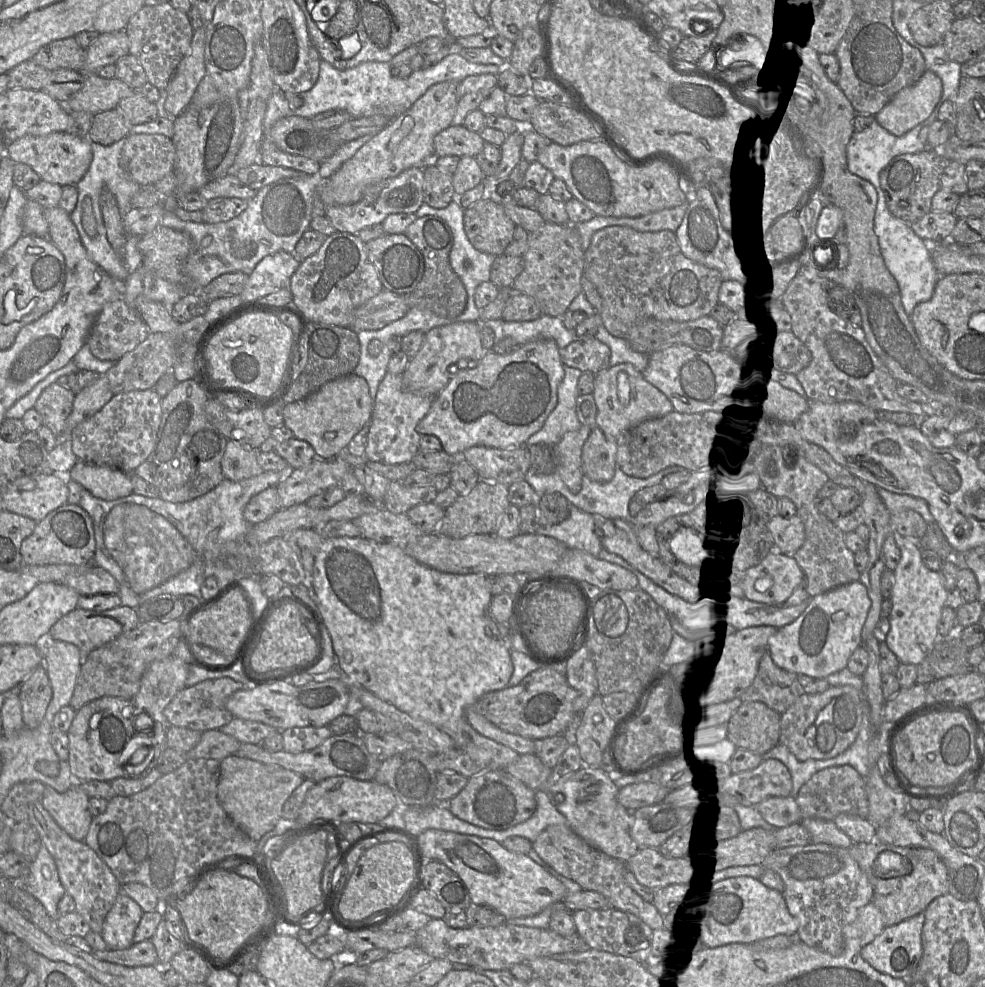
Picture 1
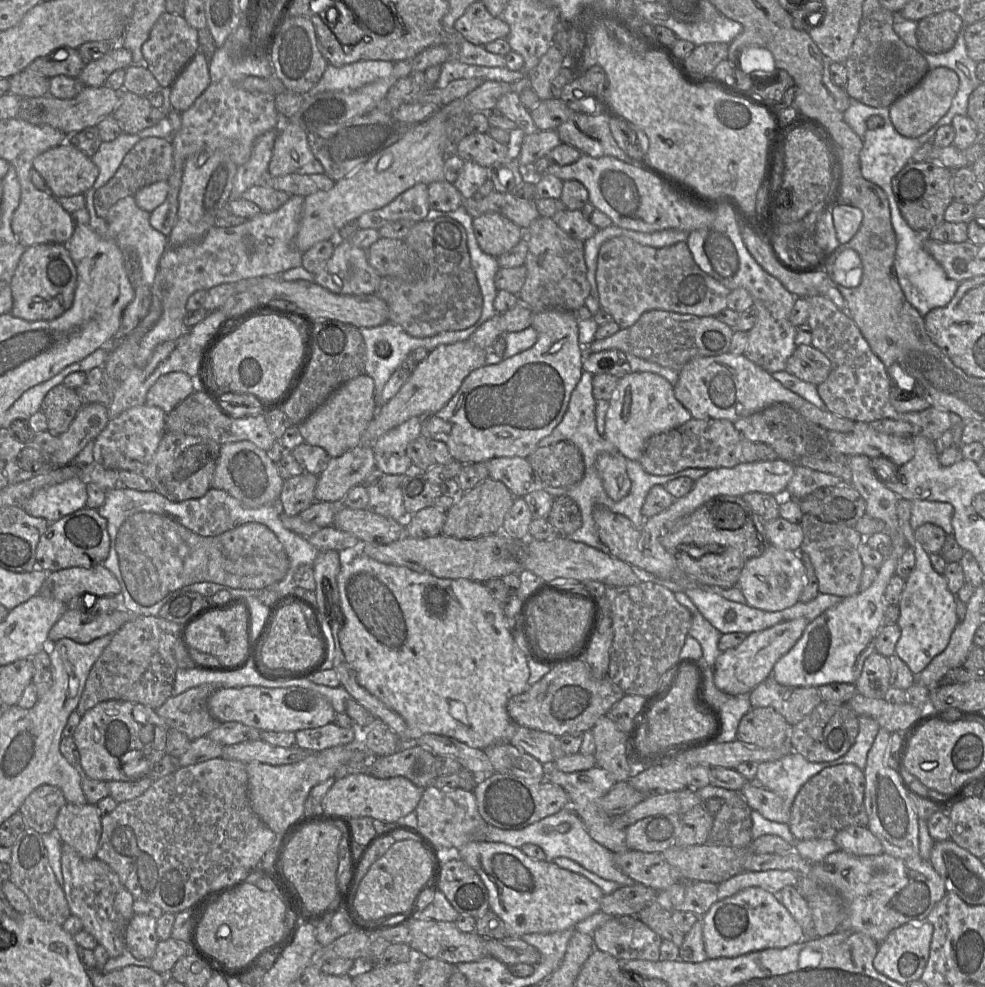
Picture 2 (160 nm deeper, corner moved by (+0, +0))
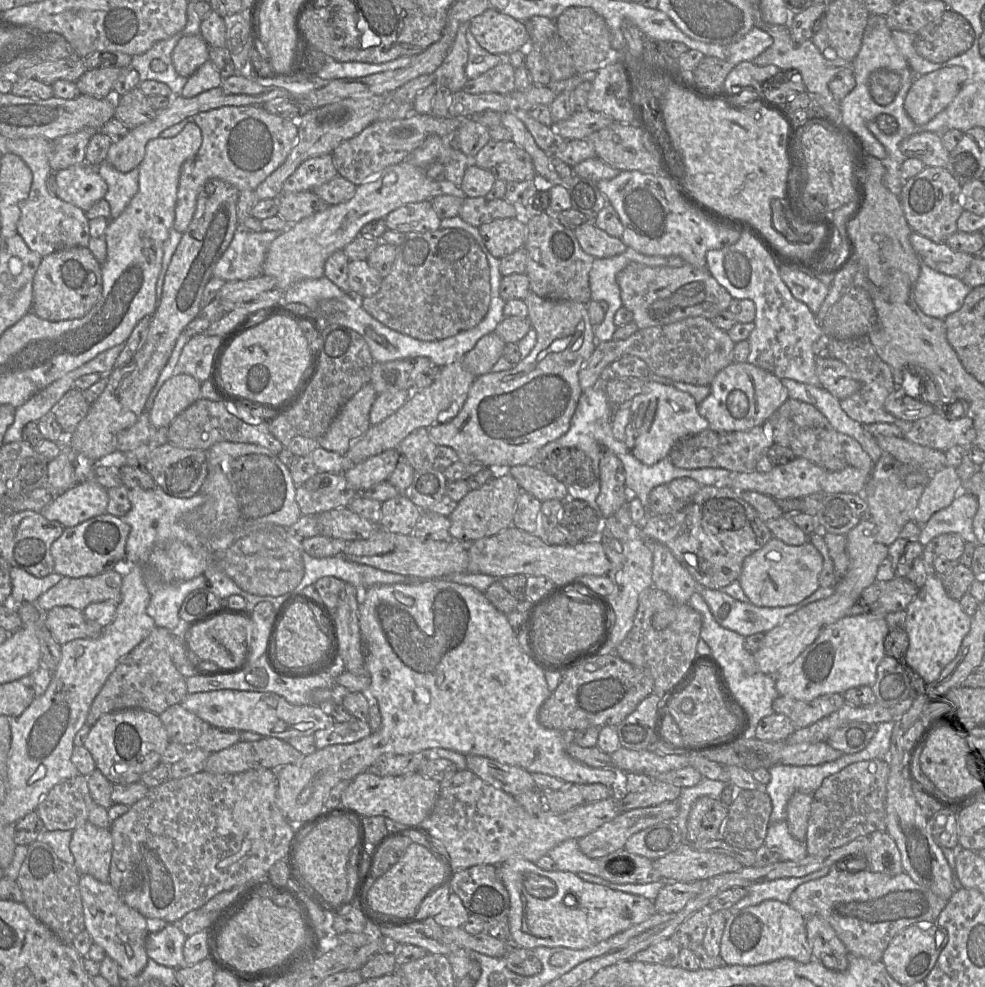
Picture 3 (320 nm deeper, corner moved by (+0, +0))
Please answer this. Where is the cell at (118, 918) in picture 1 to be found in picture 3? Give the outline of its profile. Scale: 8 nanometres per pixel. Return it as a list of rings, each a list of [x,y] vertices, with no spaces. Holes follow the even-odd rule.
[[[167,924],[161,931],[148,934],[147,955],[157,964],[179,969],[185,965],[183,947],[186,939],[177,924]]]

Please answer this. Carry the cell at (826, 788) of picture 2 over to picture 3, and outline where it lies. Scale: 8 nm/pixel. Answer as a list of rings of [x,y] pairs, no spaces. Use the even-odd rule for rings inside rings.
[[[884,760],[853,763],[828,776],[812,794],[813,801],[803,843],[808,855],[825,854],[860,837],[885,831],[885,799],[889,765]]]

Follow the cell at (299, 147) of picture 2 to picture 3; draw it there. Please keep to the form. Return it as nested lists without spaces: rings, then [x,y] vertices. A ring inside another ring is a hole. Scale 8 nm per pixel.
[[[321,155],[304,161],[284,182],[282,193],[313,191],[338,175],[332,156]]]

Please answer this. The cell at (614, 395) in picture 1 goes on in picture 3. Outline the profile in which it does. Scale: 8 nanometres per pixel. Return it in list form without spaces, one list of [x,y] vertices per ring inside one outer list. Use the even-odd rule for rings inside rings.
[[[645,381],[641,392],[627,406],[630,421],[624,443],[634,457],[645,465],[653,465],[667,458],[679,438],[709,429],[709,423],[699,414],[694,398],[669,385]]]

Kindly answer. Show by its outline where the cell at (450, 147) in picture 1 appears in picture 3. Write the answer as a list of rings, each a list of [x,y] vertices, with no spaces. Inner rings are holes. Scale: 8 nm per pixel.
[[[490,140],[470,163],[490,171],[496,177],[496,180],[505,182],[533,180],[536,176],[531,156],[512,141],[502,142]]]

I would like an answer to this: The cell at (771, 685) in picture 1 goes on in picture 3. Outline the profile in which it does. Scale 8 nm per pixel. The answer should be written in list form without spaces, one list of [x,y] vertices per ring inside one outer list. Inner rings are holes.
[[[833,693],[819,696],[810,701],[799,701],[778,696],[772,702],[774,713],[787,716],[795,729],[807,727],[838,710],[844,704],[841,694]]]

